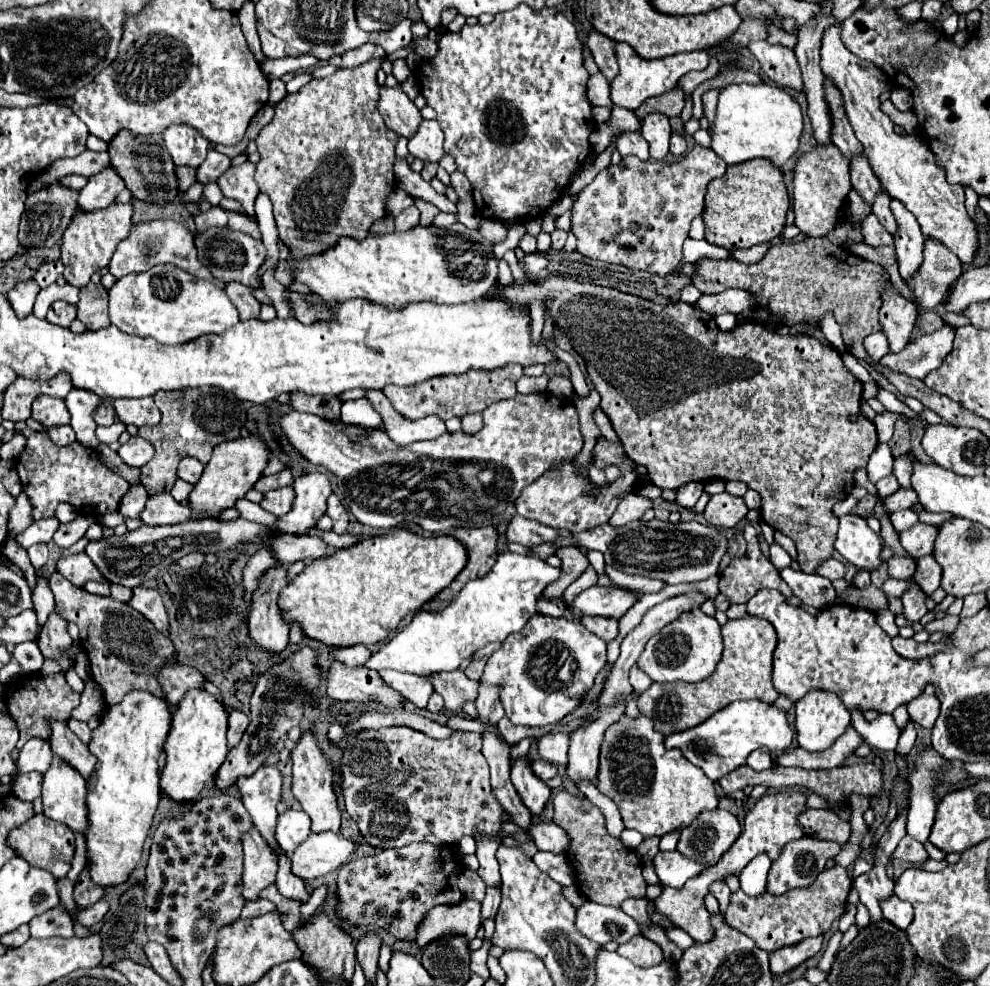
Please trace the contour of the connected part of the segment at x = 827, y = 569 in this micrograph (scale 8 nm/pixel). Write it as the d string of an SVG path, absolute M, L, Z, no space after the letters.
M826 559L822 565L816 567L816 575L822 575L830 581L842 579L844 577L844 565L838 559Z

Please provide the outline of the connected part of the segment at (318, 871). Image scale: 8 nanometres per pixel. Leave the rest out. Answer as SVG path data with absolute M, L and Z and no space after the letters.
M310 833L294 853L290 853L292 873L300 879L316 879L332 869L338 869L344 861L352 859L358 851L358 843L342 837L340 833Z

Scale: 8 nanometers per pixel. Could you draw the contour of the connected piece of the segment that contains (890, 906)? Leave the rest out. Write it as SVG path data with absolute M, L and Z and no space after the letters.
M896 895L882 903L882 913L888 923L892 923L894 927L900 927L902 931L912 923L912 917L914 917L912 905L906 901L898 901Z

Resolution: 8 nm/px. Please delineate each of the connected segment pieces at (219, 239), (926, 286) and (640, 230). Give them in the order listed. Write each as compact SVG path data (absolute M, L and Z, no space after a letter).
M210 227L202 233L196 233L194 237L196 249L198 249L198 259L204 267L210 269L210 273L220 279L224 285L238 281L250 289L262 287L262 279L258 277L258 269L266 259L266 247L262 241L252 239L246 233L232 231L230 227Z
M926 239L924 243L924 263L916 275L916 279L906 281L908 287L916 293L922 303L922 309L928 311L934 305L942 303L944 291L958 279L962 273L960 261L952 251L940 247L940 243Z
M694 145L690 153L674 163L664 161L640 161L638 157L622 157L618 165L602 169L592 183L588 183L576 197L572 207L572 233L576 235L576 247L584 257L606 261L612 265L624 265L636 271L648 271L654 275L668 275L682 259L682 245L688 239L690 223L704 211L706 185L714 177L722 177L726 163L710 149Z

